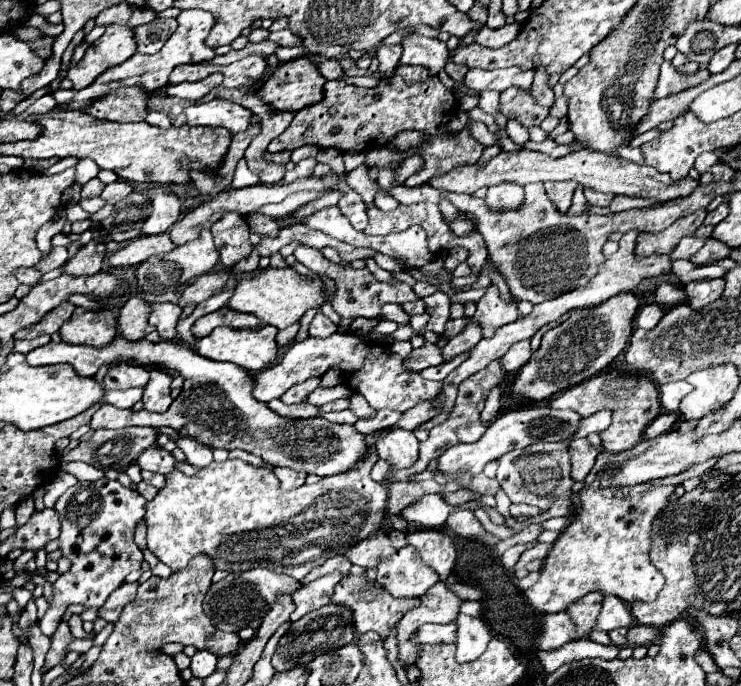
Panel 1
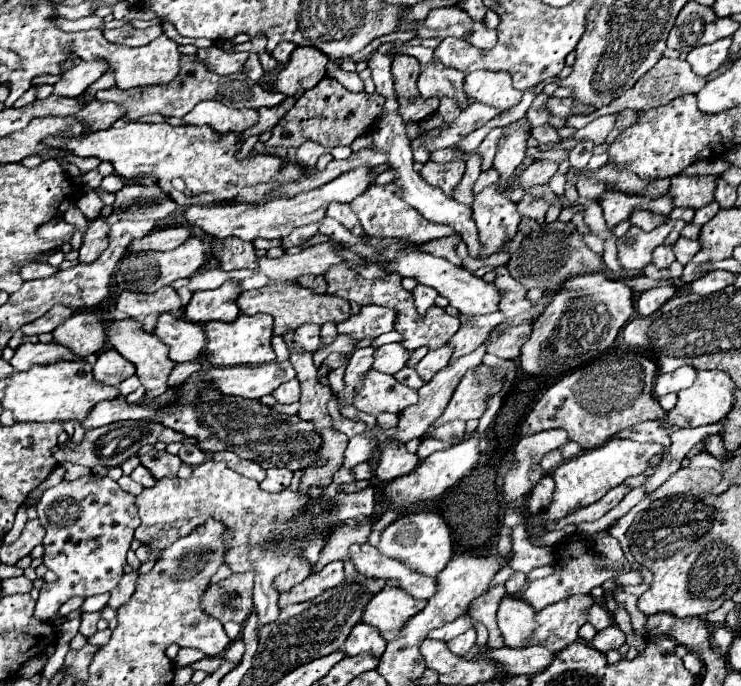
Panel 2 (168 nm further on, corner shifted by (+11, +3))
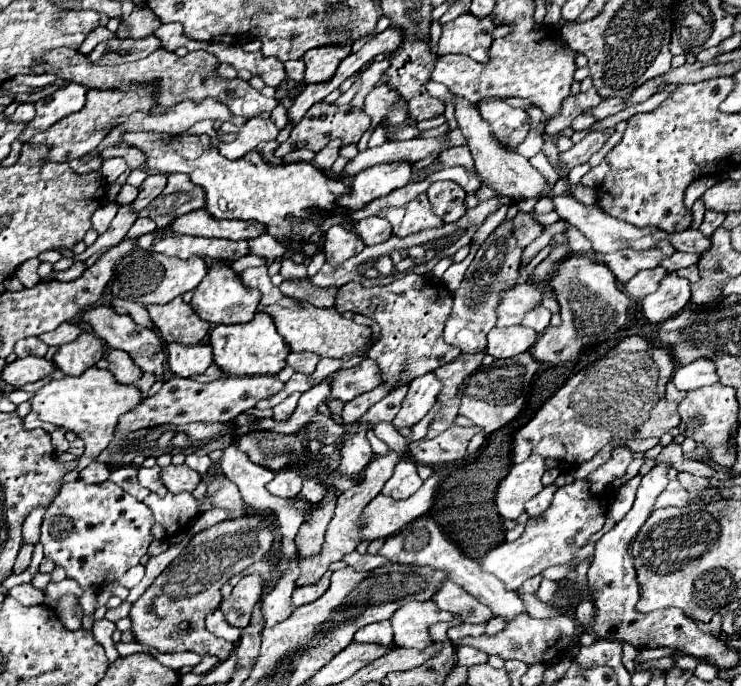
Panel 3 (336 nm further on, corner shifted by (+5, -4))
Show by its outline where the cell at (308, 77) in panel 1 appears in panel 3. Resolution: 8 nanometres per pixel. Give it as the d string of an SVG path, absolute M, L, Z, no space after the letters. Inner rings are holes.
M351 45L343 47L315 47L303 55L307 65L305 83L323 83L329 81L337 69L337 65L351 53Z

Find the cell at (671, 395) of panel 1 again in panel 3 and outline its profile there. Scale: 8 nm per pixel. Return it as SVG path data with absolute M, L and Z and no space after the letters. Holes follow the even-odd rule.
M697 359L685 367L679 367L673 375L673 383L681 391L699 389L703 385L713 385L719 381L719 375L715 373L715 363L709 359Z

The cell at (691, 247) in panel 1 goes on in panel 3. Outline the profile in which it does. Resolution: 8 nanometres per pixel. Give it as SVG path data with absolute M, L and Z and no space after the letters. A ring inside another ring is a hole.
M655 267L655 269L645 269L639 271L627 285L625 291L629 291L629 297L633 299L643 299L645 295L653 293L659 287L659 281L667 275L667 271L663 267Z

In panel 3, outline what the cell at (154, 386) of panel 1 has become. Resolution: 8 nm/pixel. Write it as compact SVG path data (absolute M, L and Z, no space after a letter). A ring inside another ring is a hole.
M97 305L91 307L91 311L87 311L87 315L83 315L83 321L89 323L95 331L95 335L99 335L99 339L103 339L111 349L123 349L131 355L131 359L149 373L155 373L157 379L163 379L163 361L165 361L165 351L161 347L161 339L157 333L153 333L151 329L139 327L129 315L117 315L111 307L105 305Z

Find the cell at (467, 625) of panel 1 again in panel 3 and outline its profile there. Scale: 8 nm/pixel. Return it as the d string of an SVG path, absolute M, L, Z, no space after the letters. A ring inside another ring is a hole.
M459 647L457 649L457 665L473 667L473 665L487 663L487 661L489 661L489 655L483 651L477 651L475 647Z

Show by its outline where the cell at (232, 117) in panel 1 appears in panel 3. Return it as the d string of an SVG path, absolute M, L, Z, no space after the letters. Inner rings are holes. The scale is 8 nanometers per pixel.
M261 117L249 119L237 133L237 139L233 143L219 143L219 153L227 159L241 159L243 155L257 151L257 145L261 141L273 141L279 135L279 129L273 121L265 121Z

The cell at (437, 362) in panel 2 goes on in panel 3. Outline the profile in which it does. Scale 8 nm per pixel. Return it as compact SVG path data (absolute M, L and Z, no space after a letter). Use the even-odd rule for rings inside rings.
M433 373L417 377L411 383L411 387L401 403L401 409L393 419L395 429L413 427L415 423L419 423L419 419L423 419L427 415L427 411L435 405L441 387L443 387L443 383L439 383Z

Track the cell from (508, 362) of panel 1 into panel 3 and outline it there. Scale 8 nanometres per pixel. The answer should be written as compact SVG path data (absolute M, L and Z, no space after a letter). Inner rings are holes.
M515 325L515 327L507 327L507 329L495 327L489 331L487 337L489 337L487 353L493 355L495 359L507 359L507 357L519 355L537 341L535 331L531 331L523 325Z

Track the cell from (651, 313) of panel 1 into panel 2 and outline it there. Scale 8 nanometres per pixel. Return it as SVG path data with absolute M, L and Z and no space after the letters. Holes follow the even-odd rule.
M661 282L657 288L643 292L637 300L637 314L651 316L661 304L665 304L669 298L673 298L675 292L677 292L677 288L671 282Z

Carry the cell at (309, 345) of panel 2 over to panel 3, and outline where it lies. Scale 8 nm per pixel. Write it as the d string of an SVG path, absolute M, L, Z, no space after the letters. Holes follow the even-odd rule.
M309 351L289 353L289 355L287 355L287 365L293 367L295 371L299 371L299 373L305 373L305 375L311 375L311 373L315 371L317 363L319 363L319 355L309 353Z

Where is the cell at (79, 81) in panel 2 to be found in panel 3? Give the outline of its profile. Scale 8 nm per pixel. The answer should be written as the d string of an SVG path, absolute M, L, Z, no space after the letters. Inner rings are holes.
M69 83L67 87L57 89L49 97L39 99L35 103L37 113L29 121L27 131L23 131L23 143L27 139L31 139L31 135L47 131L59 119L63 119L63 117L67 117L71 113L77 113L85 105L85 93L87 93L85 87L81 87L77 83Z

